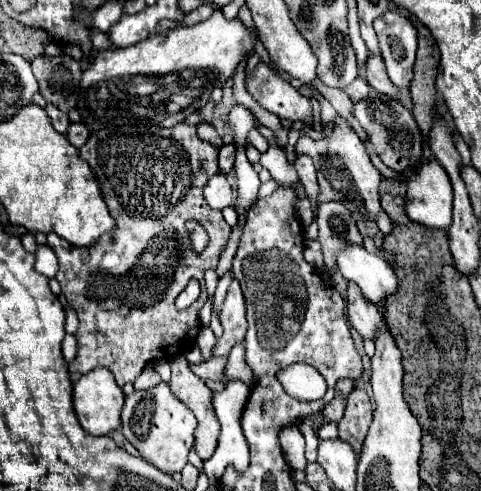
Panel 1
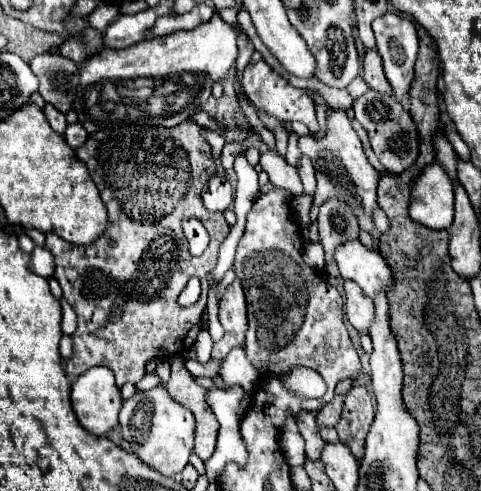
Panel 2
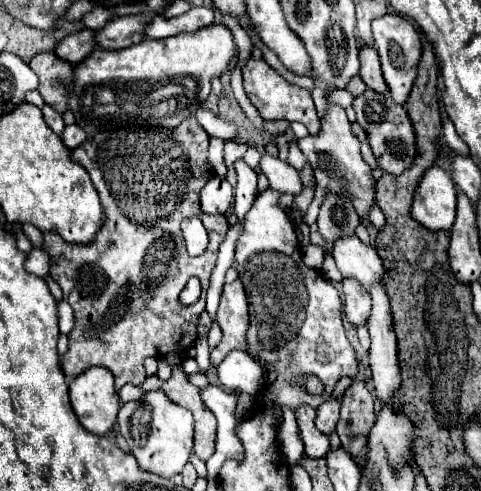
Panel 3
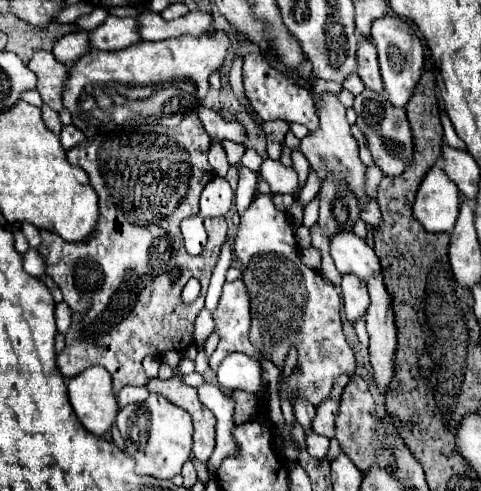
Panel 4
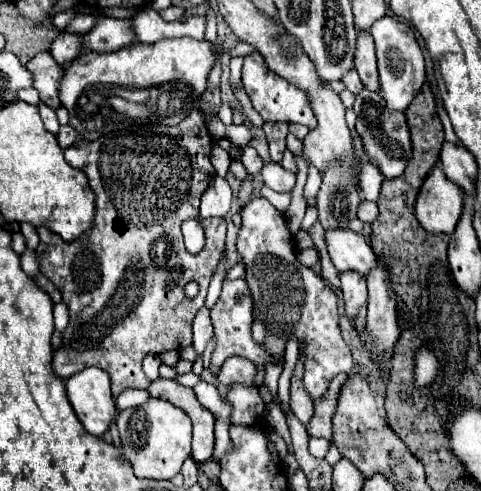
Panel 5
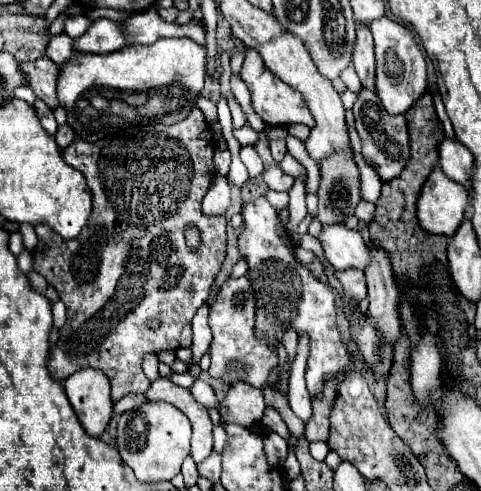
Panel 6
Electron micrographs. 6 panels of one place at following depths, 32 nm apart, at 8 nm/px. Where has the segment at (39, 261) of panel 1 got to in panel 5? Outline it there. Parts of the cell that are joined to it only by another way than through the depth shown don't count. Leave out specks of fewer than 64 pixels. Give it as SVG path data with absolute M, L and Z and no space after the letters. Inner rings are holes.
M26 250L26 252L20 256L20 264L22 264L22 270L24 270L28 276L40 274L40 264L38 264L38 260L36 260L36 252L34 252L34 250Z

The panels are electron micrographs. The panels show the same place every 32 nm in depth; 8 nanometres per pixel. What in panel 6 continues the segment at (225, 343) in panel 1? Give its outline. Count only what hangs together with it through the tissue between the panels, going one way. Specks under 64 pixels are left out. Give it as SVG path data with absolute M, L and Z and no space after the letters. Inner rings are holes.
M246 276L242 278L228 278L222 288L220 294L216 298L216 302L210 306L210 328L212 328L212 348L210 348L210 376L212 378L224 378L228 380L228 384L236 382L238 378L244 380L246 384L254 386L254 388L262 388L266 384L268 372L278 366L278 356L276 352L268 346L266 340L260 340L254 336L254 312L256 312L256 300L250 288L250 282ZM230 360L238 360L246 366L250 366L250 372L246 376L242 374L226 374L228 372L228 362Z

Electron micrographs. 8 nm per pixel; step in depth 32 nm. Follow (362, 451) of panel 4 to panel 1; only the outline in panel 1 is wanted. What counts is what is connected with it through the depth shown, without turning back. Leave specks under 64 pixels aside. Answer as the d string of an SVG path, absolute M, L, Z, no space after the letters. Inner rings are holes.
M354 388L354 392L346 400L346 414L338 422L338 434L342 440L348 440L352 444L354 452L360 452L370 422L372 422L372 402L366 390Z

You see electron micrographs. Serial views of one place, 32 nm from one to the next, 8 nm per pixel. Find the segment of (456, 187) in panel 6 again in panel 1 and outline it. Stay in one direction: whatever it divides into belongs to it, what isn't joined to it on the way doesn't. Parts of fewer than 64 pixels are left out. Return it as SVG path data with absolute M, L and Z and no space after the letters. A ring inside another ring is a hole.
M428 160L428 164L420 164L416 172L408 168L402 176L408 176L408 204L404 206L408 218L428 228L448 228L452 222L452 184L440 162Z

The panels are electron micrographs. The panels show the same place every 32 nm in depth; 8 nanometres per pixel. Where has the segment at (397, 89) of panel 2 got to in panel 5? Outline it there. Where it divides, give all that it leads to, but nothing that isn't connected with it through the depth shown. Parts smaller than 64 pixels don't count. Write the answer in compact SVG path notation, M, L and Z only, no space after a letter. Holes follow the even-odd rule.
M384 16L376 20L370 28L370 34L376 42L376 56L378 56L378 72L380 72L380 94L384 96L388 108L392 110L406 110L416 92L424 82L424 52L418 44L414 30L396 18Z

